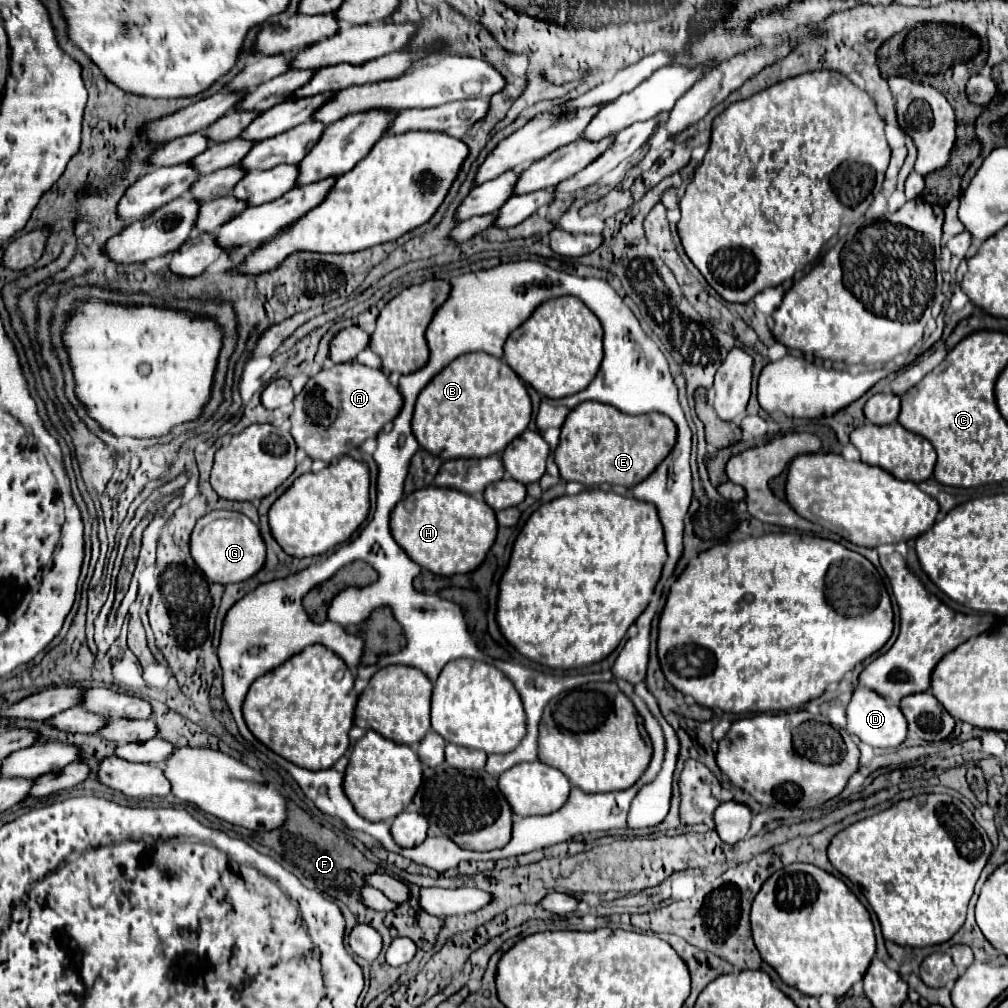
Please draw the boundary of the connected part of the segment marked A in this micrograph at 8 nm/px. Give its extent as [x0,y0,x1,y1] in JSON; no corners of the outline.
[291,361,403,463]

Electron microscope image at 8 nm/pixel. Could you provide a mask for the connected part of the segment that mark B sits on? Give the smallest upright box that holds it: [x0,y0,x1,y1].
[413,353,531,459]

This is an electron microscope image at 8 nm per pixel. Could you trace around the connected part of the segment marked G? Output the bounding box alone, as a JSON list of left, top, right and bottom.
[191,511,267,585]

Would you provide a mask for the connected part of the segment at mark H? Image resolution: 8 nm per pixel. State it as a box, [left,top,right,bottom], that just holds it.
[391,487,497,575]

